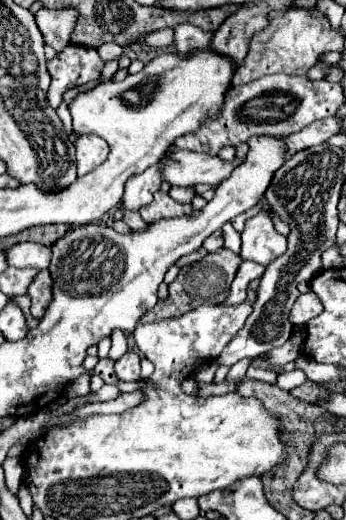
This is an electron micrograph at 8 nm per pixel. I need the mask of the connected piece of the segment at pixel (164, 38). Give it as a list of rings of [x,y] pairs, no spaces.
[[[172,28],[161,29],[149,33],[144,37],[144,42],[150,46],[160,48],[166,47],[173,43],[174,31]]]

